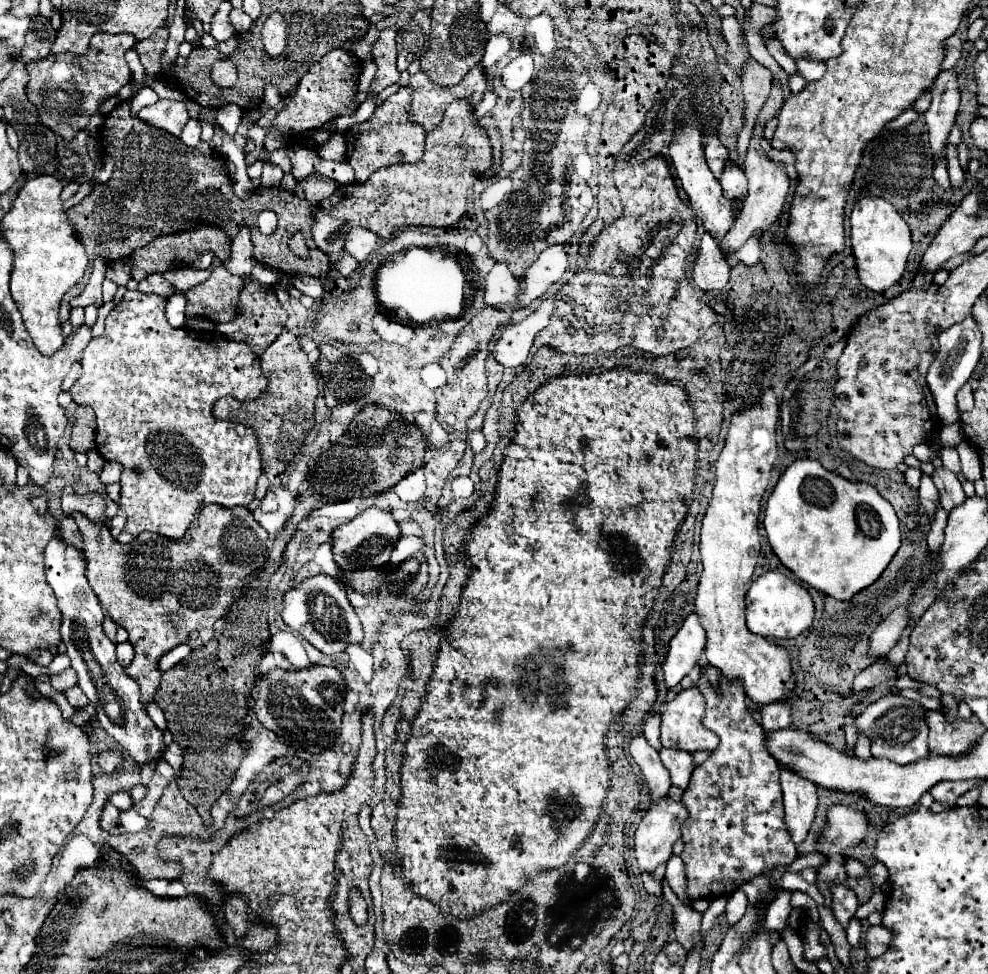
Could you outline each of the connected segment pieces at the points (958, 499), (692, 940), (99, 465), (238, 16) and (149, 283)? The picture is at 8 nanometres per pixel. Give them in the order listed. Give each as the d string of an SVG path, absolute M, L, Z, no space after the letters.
M938 468L932 476L936 488L940 490L940 502L942 502L942 508L946 512L950 512L952 508L956 508L958 504L962 504L962 500L966 500L966 494L962 490L962 484L960 480L956 478L956 474L948 472L946 468Z
M662 880L662 886L664 886L664 898L672 904L674 908L674 934L676 934L676 940L686 948L690 950L696 942L698 942L698 930L700 930L700 920L702 920L702 914L696 912L694 908L690 906L684 906L678 896L672 892L668 880Z
M96 450L86 452L86 456L88 456L88 464L86 464L86 468L88 468L88 470L92 470L92 472L100 472L100 470L104 468L106 460L102 460L102 456L98 456L98 452L96 452Z
M233 8L229 18L236 34L248 31L254 22L241 8Z
M150 274L146 276L140 286L138 286L140 292L154 292L154 294L160 294L160 296L172 296L174 294L174 288L170 282L166 282L162 278L162 274Z

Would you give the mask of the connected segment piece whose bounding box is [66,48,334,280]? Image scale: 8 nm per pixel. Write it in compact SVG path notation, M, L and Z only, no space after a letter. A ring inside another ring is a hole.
M134 48L126 52L126 62L132 70L132 96L120 102L104 118L104 126L96 138L102 154L114 160L112 178L104 184L94 184L92 192L80 204L66 210L66 216L72 228L78 232L88 258L94 260L96 256L108 256L110 260L116 260L130 256L136 248L150 244L156 236L192 230L202 222L218 224L228 232L228 236L234 238L240 224L246 222L252 230L254 256L258 262L266 264L268 268L276 268L286 276L304 274L310 278L326 280L334 268L326 252L316 248L314 240L308 240L310 260L302 260L288 250L288 238L296 230L300 230L304 238L312 238L310 224L316 206L312 206L308 200L300 200L296 194L282 186L260 186L248 200L238 198L232 190L230 176L222 170L226 158L220 152L212 150L208 142L202 140L200 146L186 148L180 138L170 136L160 128L150 128L150 124L132 114L132 100L144 88L148 74ZM262 210L274 210L278 217L277 230L270 236L264 236L256 224Z

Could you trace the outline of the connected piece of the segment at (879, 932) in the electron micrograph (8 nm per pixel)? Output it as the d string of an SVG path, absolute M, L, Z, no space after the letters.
M870 926L864 938L866 950L872 958L878 958L886 952L886 948L890 946L890 940L894 938L894 932L890 932L890 928L882 928L882 926Z

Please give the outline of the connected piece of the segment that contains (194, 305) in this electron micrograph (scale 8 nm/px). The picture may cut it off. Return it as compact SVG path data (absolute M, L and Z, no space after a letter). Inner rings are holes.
M222 264L212 270L208 280L186 292L186 316L202 316L210 322L230 322L238 316L238 300L244 280L230 274Z

